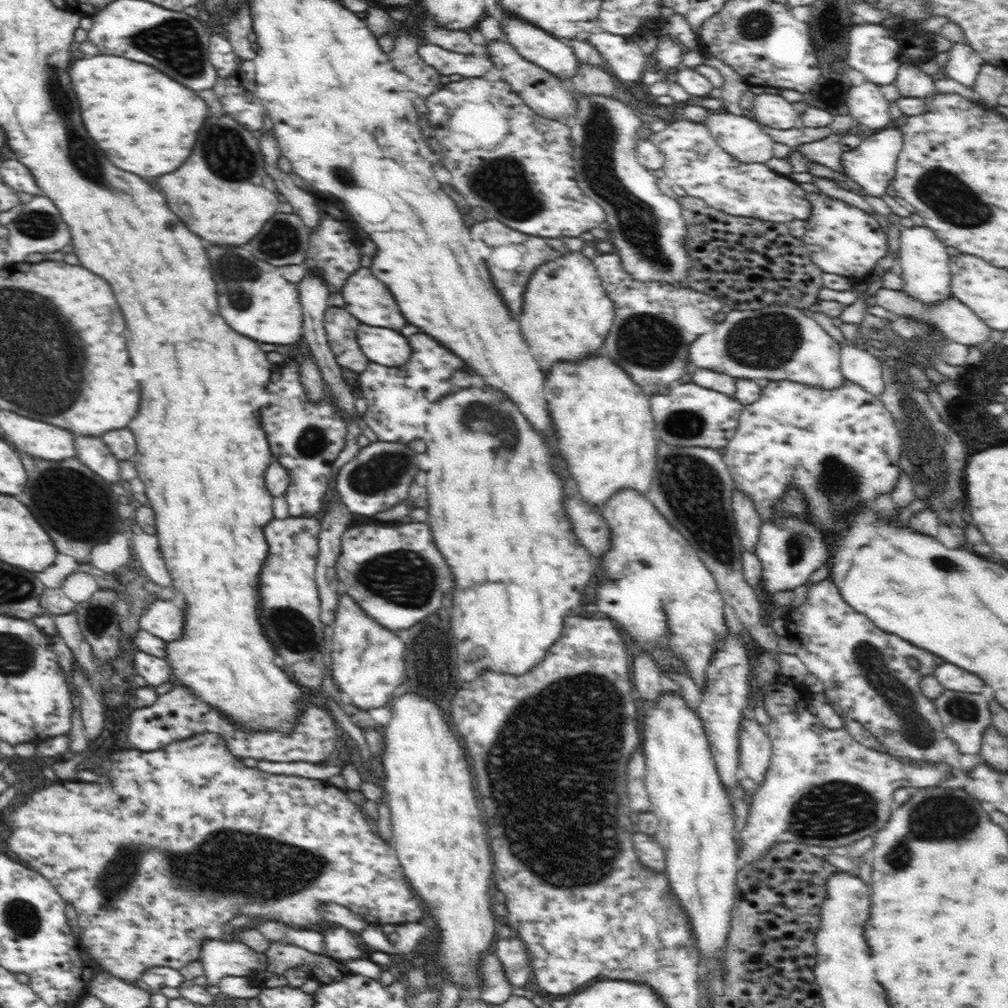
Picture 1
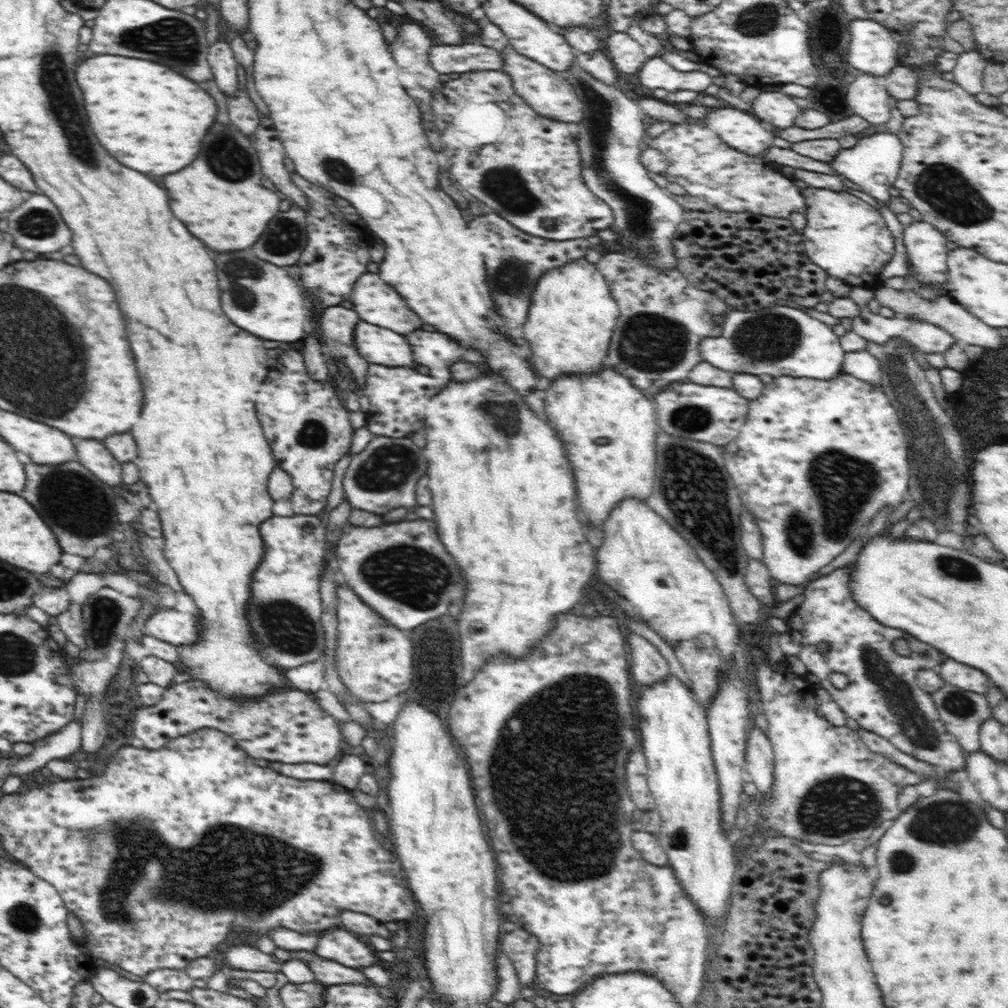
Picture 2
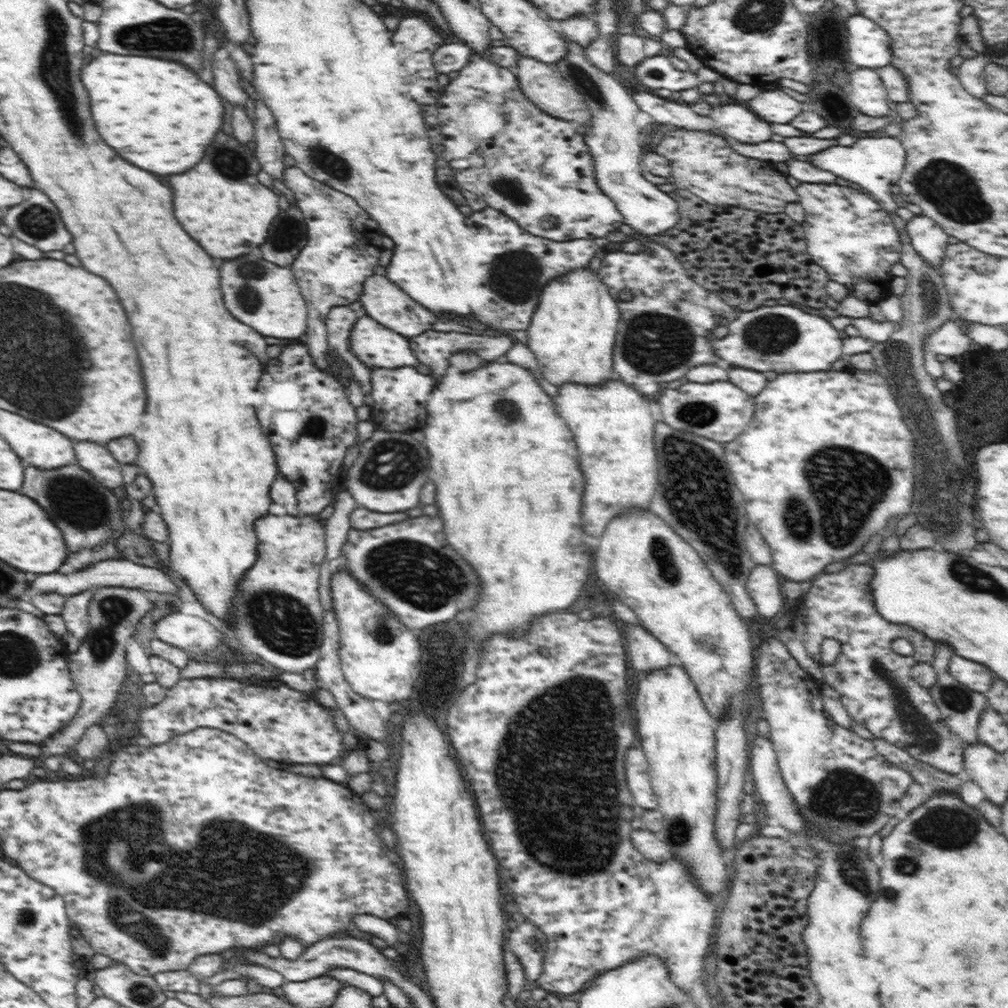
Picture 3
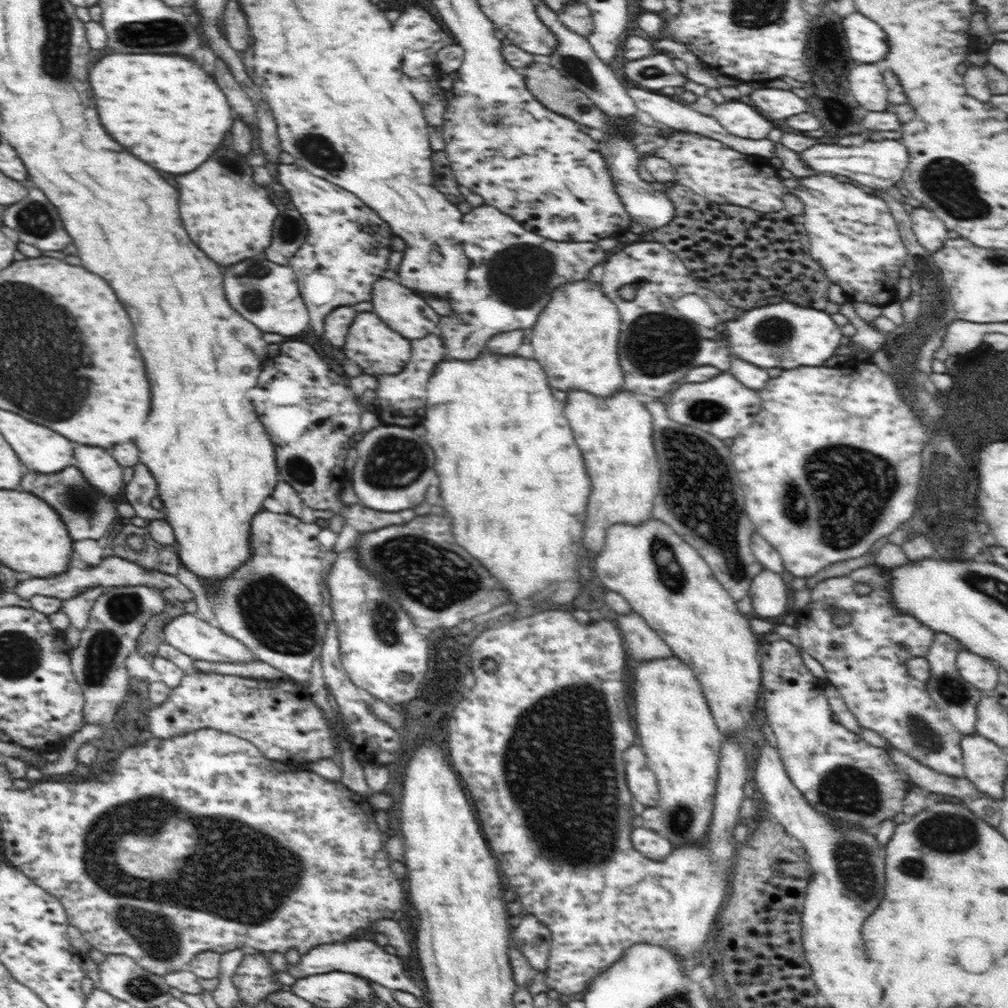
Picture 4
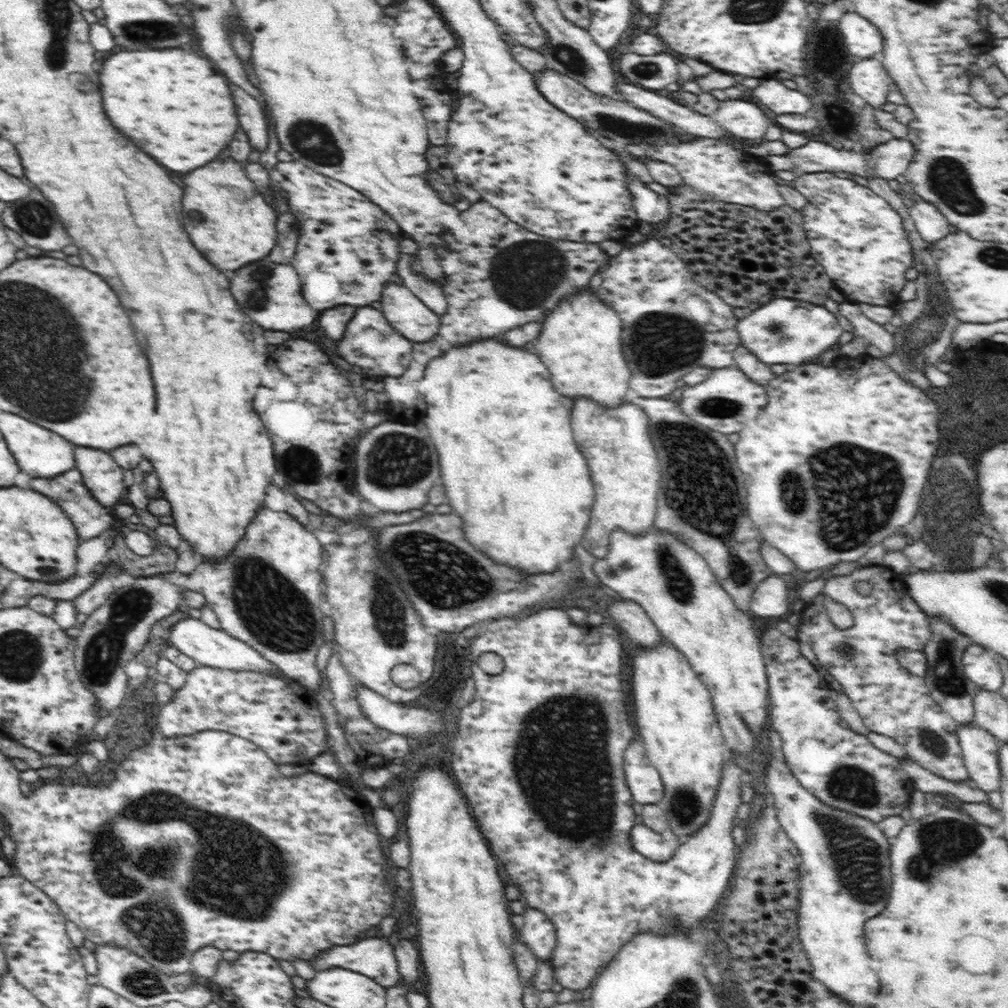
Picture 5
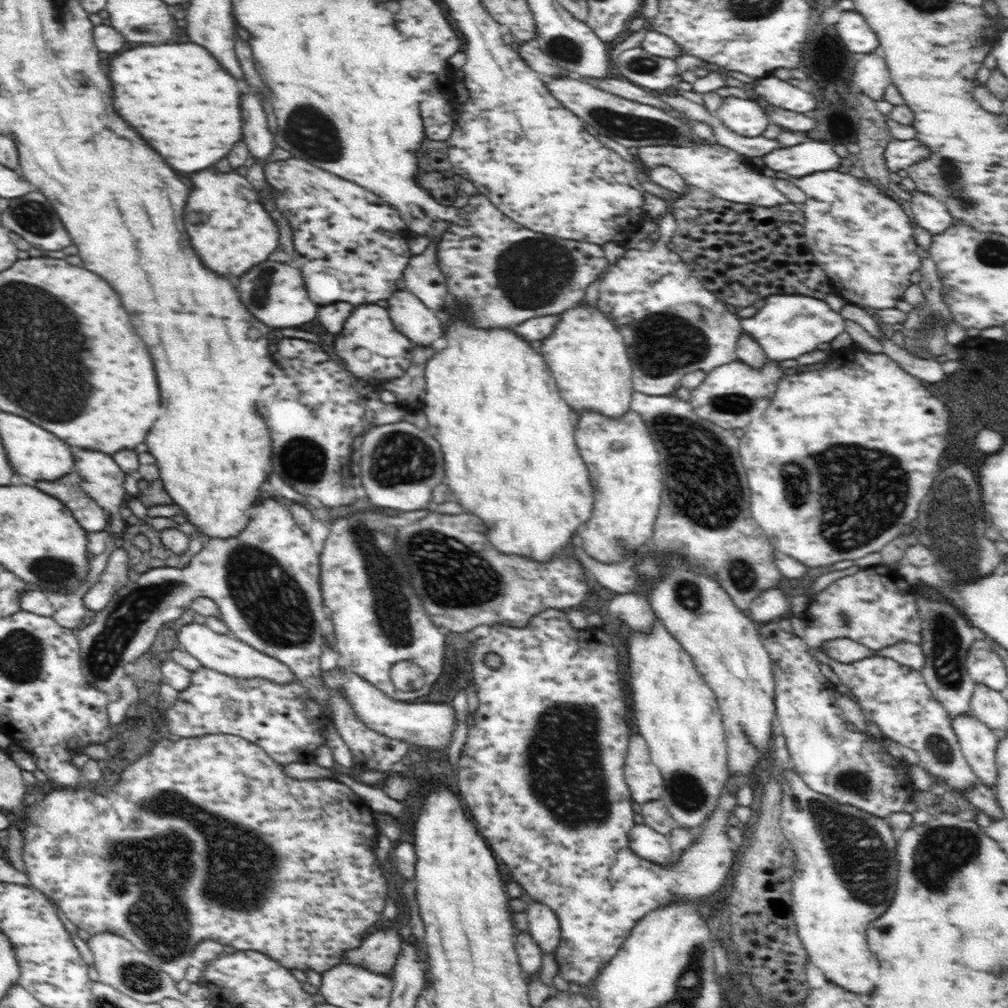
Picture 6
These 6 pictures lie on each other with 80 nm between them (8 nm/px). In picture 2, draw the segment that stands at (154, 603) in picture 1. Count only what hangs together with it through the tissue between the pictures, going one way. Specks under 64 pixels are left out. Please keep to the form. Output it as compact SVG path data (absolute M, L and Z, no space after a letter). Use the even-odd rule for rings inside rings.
M160 609L145 623L144 634L174 646L192 644L200 638L199 616L182 614L178 610Z

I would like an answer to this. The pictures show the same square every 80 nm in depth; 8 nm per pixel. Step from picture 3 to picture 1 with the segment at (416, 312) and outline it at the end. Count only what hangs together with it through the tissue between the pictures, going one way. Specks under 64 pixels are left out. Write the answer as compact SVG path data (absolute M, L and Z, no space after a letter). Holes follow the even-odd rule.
M358 268L340 292L346 302L346 311L350 311L361 323L392 330L402 330L408 324L392 292L369 268Z

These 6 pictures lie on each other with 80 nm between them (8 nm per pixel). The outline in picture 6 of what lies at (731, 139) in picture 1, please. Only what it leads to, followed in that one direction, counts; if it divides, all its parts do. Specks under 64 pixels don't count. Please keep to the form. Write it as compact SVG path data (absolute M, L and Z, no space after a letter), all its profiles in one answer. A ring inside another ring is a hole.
M724 98L722 106L717 110L718 116L716 117L720 119L724 126L747 138L762 136L761 133L770 124L763 107L760 107L757 101L751 99Z

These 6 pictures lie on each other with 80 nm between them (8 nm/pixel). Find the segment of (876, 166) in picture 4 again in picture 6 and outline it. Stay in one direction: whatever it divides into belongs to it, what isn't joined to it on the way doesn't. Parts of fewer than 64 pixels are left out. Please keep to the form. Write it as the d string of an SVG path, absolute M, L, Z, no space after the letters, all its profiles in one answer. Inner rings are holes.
M893 139L884 150L884 161L888 171L903 174L912 164L928 158L930 149L918 139ZM814 140L771 150L763 156L763 160L765 167L799 179L814 172L841 170L847 166L846 161L832 149L832 144Z

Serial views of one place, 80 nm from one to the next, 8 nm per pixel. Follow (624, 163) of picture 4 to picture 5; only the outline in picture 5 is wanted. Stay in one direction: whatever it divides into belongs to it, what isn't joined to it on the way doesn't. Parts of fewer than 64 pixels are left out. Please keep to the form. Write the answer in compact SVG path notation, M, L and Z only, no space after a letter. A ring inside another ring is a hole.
M634 174L630 176L630 192L634 194L634 208L638 212L638 218L646 220L649 224L667 220L671 209L666 196L652 192L651 189L646 188L642 181L636 180L636 178L638 177Z

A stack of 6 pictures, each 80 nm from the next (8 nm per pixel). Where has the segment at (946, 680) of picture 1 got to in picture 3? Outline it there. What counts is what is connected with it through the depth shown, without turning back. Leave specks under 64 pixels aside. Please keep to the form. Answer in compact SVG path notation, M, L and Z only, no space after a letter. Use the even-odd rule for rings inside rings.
M958 655L950 658L948 671L962 686L982 694L992 689L995 679L995 675L986 665Z

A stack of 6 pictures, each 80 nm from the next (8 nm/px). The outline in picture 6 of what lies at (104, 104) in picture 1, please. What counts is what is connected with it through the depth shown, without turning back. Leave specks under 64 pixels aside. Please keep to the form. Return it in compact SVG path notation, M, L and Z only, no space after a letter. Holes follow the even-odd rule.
M162 44L142 46L122 52L110 64L110 80L114 86L114 106L120 116L130 122L142 138L164 160L180 172L198 172L222 160L236 142L242 140L242 114L240 114L240 86L208 50L198 44Z

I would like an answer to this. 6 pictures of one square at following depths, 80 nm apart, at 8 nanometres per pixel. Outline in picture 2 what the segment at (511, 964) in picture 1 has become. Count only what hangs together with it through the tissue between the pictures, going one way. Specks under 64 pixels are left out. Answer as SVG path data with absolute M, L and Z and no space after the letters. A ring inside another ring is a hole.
M520 926L515 931L503 932L498 942L499 952L508 955L516 969L520 984L530 984L536 978L536 952L540 942Z

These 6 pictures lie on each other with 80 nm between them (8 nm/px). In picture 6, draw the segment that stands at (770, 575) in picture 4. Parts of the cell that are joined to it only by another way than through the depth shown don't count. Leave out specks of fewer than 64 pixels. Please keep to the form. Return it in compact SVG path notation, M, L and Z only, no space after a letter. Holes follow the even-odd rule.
M777 585L758 594L750 606L748 617L758 625L780 620L782 615L790 611L788 597L783 589L784 587Z

